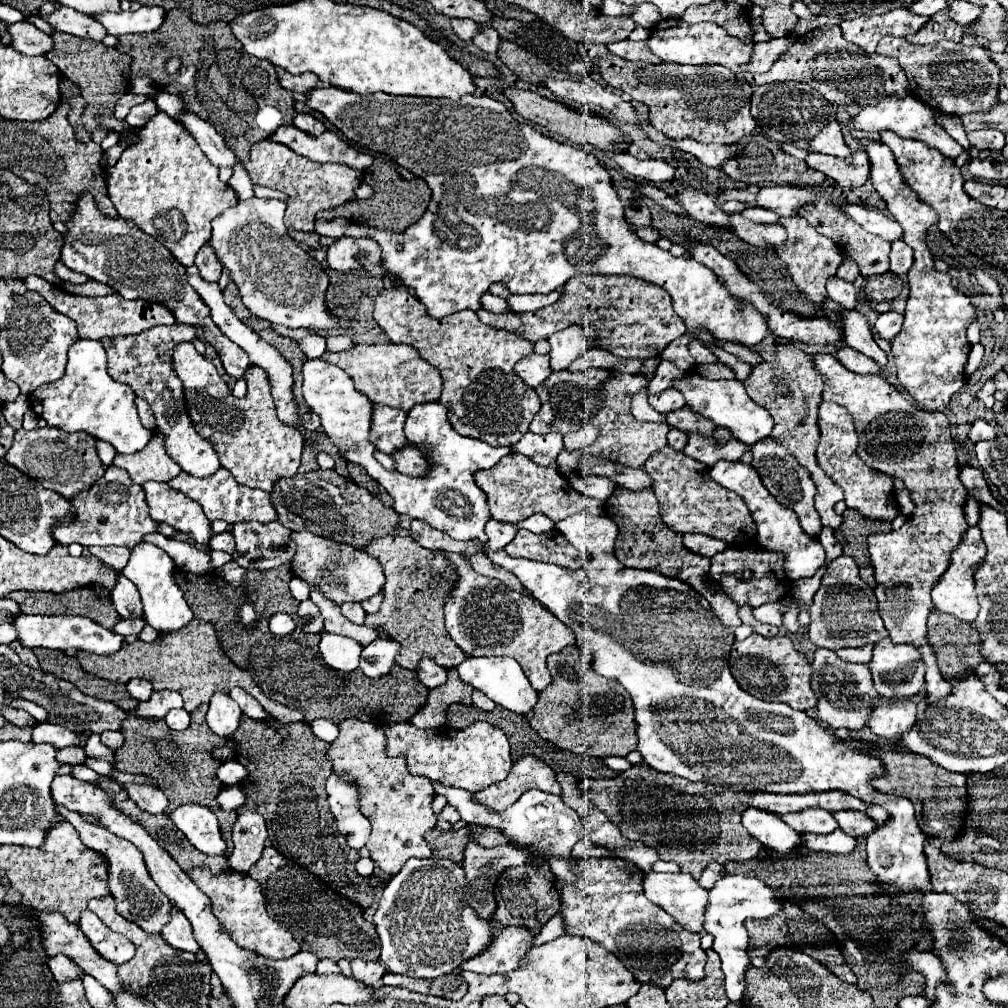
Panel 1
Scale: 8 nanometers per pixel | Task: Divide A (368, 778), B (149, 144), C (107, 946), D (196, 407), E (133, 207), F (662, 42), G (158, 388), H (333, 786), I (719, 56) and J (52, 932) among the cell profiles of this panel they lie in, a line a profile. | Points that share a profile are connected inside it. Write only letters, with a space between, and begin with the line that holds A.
A
B E
C
D
F I
G
H
J

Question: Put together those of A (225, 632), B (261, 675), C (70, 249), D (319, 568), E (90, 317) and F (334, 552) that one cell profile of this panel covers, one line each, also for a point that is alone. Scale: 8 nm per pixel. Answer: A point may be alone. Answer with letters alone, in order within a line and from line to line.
A B
C
D F
E

